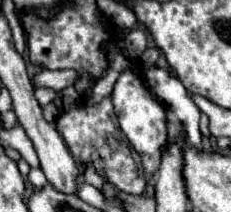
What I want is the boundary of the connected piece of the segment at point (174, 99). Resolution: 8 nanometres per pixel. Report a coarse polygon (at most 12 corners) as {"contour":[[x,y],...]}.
{"contour":[[151,67],[151,93],[183,123],[187,141],[201,149],[199,107],[169,71]]}

